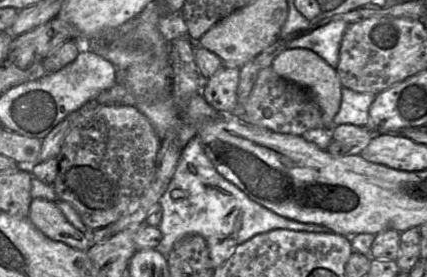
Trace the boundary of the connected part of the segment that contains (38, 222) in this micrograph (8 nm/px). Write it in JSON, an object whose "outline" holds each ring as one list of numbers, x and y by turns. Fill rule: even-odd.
{"outline":[[34,198,30,205,29,219,45,236,73,249,87,251,92,245,87,234,77,230,53,201]]}

